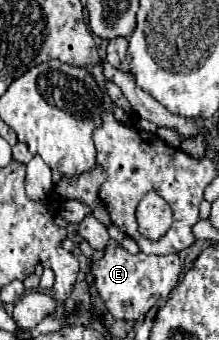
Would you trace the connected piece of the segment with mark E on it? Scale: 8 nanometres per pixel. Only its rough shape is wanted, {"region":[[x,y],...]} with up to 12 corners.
{"region":[[106,247],[92,261],[114,319],[138,321],[180,279],[172,255]]}

